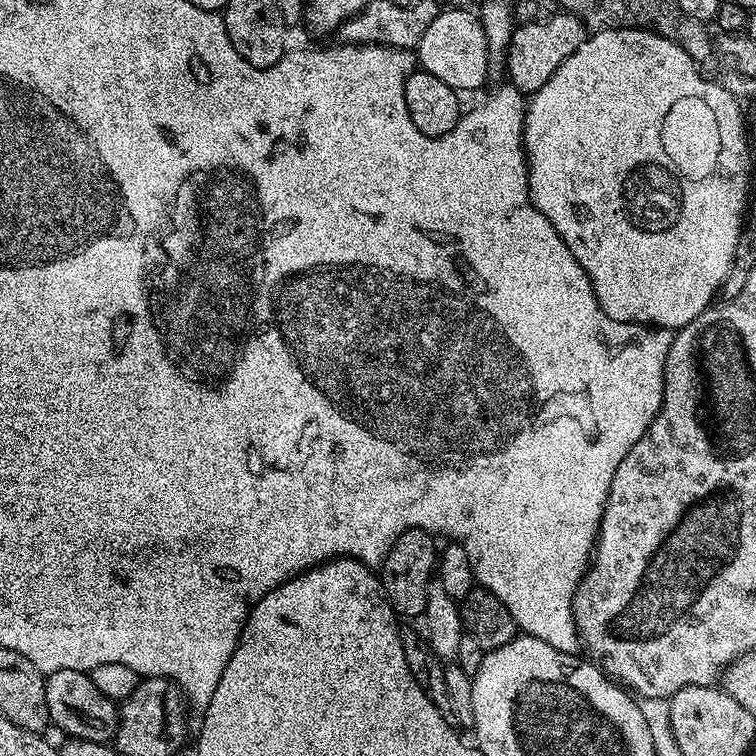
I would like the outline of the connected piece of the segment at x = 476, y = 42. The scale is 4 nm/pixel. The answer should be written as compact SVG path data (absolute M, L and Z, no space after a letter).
M462 8L441 9L426 28L416 47L419 67L457 92L476 90L488 80L488 47L479 17Z

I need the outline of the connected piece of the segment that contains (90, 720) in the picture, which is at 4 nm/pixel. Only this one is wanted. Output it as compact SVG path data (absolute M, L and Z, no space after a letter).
M58 670L57 672L50 672L47 673L44 685L46 686L46 710L48 711L49 721L51 721L53 725L57 724L57 726L65 732L65 737L75 738L78 740L93 740L99 744L111 741L113 737L115 737L116 727L120 721L120 709L118 707L117 701L106 698L106 694L102 694L102 690L98 690L98 686L94 686L94 682L92 681L92 677L89 675L89 673L79 672L78 670Z

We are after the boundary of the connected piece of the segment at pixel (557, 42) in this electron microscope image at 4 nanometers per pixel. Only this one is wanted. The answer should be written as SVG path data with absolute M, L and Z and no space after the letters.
M563 10L557 11L555 16L548 16L542 22L520 24L512 33L512 41L508 47L506 57L506 76L511 87L518 91L531 94L552 77L554 70L582 46L586 39L586 26L577 16Z

